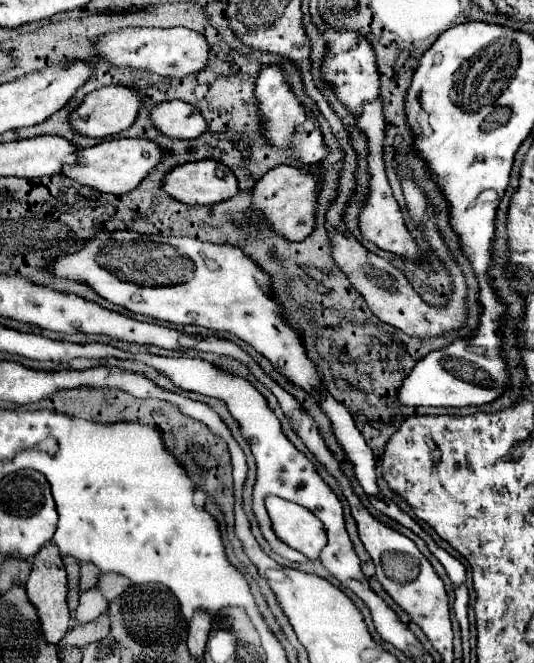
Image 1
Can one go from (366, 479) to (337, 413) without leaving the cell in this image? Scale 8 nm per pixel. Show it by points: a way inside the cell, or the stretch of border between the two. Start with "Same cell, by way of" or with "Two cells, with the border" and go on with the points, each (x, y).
Same cell, by way of (366, 478)

